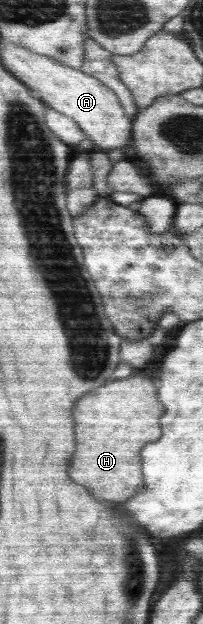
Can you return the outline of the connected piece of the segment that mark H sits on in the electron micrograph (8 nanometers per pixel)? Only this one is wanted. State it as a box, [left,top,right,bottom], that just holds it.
[68,375,164,503]

